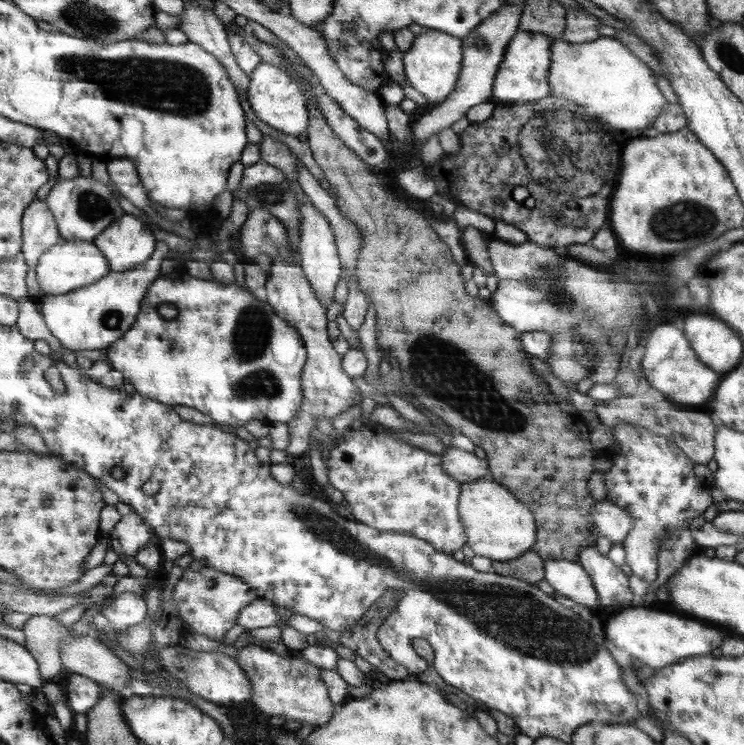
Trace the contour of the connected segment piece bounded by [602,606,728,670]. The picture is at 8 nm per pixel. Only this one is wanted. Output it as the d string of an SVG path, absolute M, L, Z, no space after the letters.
M634 606L624 607L618 614L608 616L608 622L604 624L602 630L618 648L626 650L632 658L640 658L654 670L668 667L669 664L677 663L689 656L708 655L714 648L720 648L728 637L694 620L686 620L666 612L652 614L652 610L648 608L634 608Z

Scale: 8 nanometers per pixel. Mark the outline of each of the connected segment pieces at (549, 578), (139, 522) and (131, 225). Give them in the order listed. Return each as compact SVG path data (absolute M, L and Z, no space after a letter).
M543 558L544 580L562 596L582 606L596 606L598 592L593 579L578 561Z
M132 511L121 516L114 530L109 532L109 540L110 549L116 552L119 558L135 558L145 546L151 544L152 532L145 520Z
M130 213L116 219L93 243L107 257L114 272L140 268L157 248L150 228L142 218Z

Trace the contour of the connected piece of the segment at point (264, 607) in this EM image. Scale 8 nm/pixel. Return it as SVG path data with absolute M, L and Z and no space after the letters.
M266 599L253 600L240 610L236 617L236 624L240 624L246 631L277 625L280 615L276 607L274 602Z

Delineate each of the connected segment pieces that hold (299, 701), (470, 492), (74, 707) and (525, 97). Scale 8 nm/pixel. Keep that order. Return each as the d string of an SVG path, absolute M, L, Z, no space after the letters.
M244 645L235 658L238 666L247 674L251 684L249 700L256 710L268 717L284 716L285 720L297 720L315 727L323 727L340 712L342 705L334 706L328 696L328 688L320 678L320 668L300 653L280 647Z
M489 478L467 480L461 483L460 517L468 536L468 546L476 556L506 562L532 550L537 542L537 525L533 511L510 492L505 485Z
M74 674L68 678L66 700L74 714L87 714L103 697L103 687L89 678Z
M519 30L514 34L504 58L496 73L491 100L501 105L524 105L546 98L552 92L550 87L550 66L552 66L552 44L554 39L538 32Z

